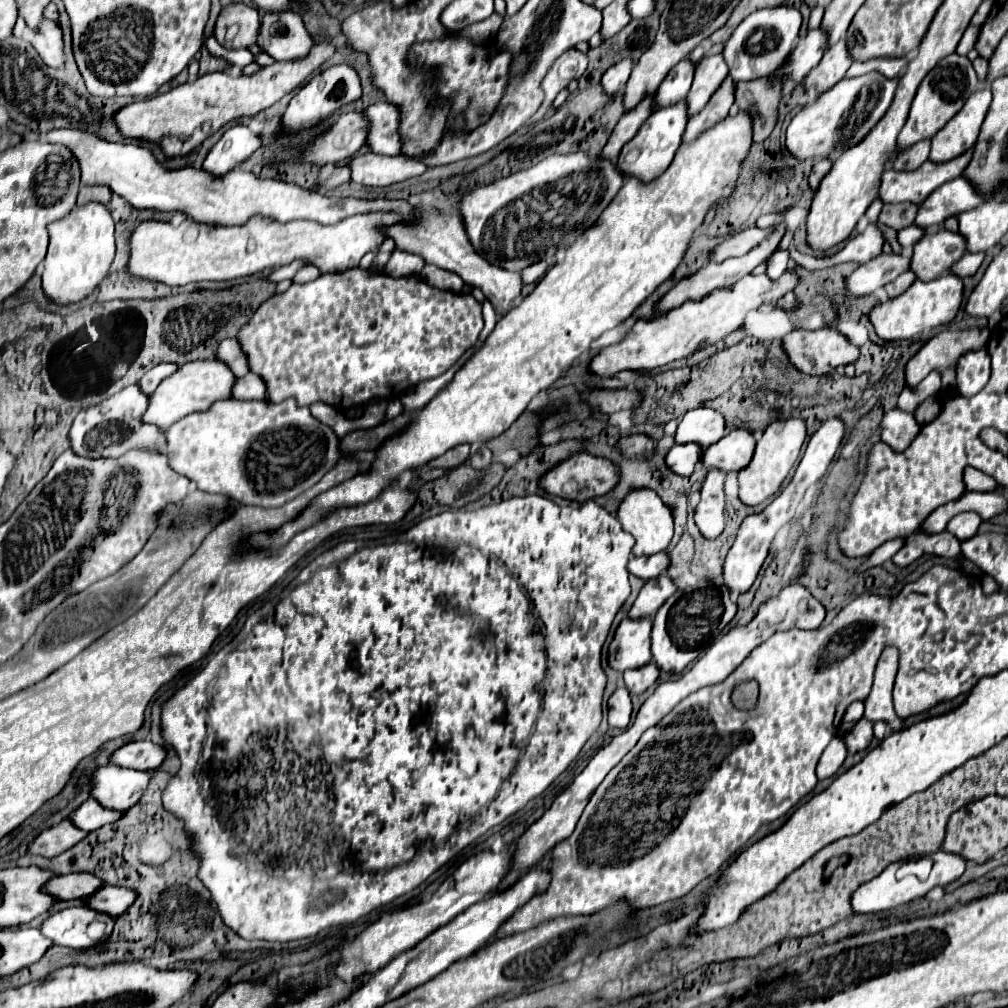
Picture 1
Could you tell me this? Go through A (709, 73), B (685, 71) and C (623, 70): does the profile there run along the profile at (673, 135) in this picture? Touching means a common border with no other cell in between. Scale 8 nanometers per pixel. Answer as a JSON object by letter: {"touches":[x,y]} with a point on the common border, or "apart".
{"A":{"touches":[687,108]},"B":{"touches":[670,103]},"C":"apart"}

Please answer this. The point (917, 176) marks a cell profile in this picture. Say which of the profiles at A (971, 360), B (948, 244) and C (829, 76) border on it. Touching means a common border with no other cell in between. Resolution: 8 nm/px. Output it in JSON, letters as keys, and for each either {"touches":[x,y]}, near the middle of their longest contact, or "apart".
{"A":"apart","B":"apart","C":"apart"}

